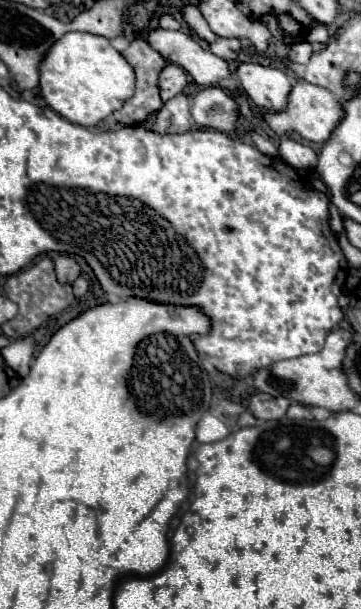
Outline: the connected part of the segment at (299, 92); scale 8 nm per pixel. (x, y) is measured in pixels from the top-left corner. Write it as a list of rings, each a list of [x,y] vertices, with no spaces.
[[[301,80],[301,82],[297,82],[297,84],[293,86],[293,90],[291,90],[291,94],[289,94],[287,110],[277,112],[277,114],[265,114],[265,120],[267,120],[267,124],[271,126],[271,130],[273,130],[277,136],[293,130],[293,132],[297,132],[299,136],[303,136],[303,138],[309,140],[309,142],[319,142],[319,144],[323,144],[323,142],[329,140],[329,136],[331,136],[331,132],[335,130],[335,126],[343,120],[343,106],[341,106],[341,102],[339,102],[331,92],[325,94],[323,88]]]

